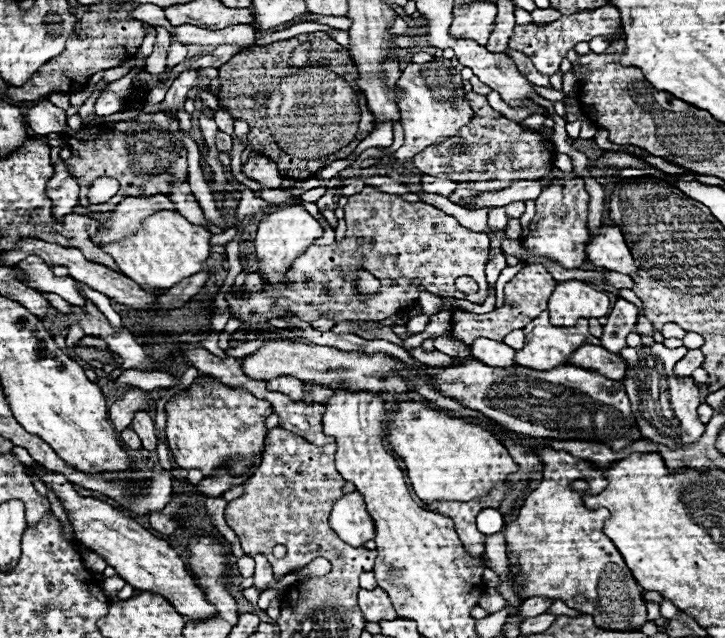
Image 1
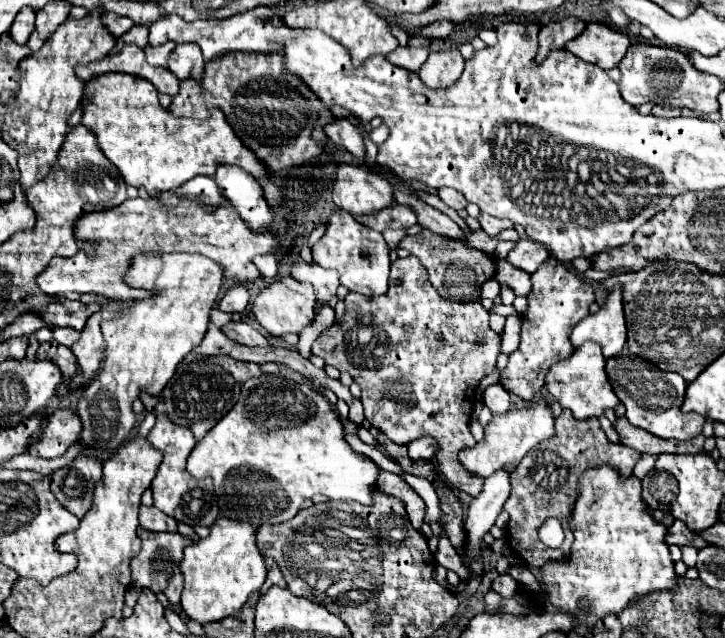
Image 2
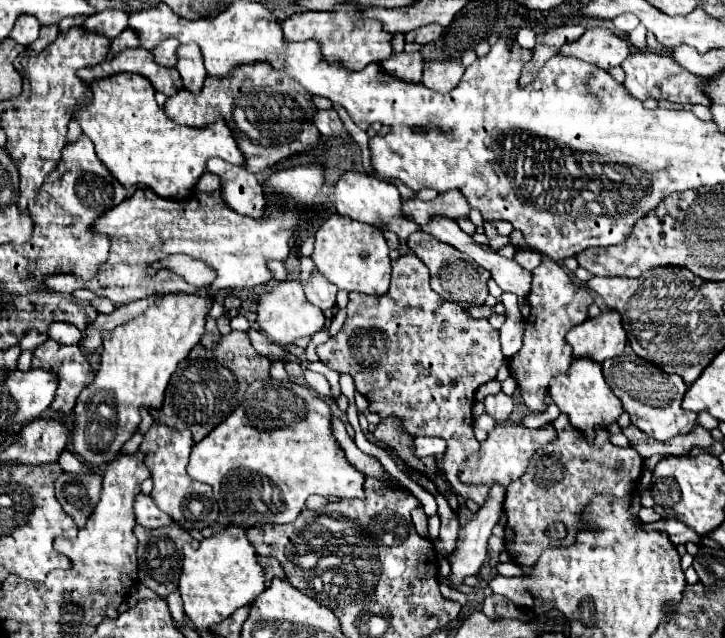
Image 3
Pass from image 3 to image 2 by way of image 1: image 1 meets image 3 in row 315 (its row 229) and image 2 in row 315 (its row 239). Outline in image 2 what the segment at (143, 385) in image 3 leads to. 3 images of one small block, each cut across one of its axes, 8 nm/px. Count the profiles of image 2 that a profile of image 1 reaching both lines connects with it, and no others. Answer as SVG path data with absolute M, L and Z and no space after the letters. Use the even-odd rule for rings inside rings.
M144 254L144 256L132 258L132 266L126 274L126 282L132 286L148 288L154 292L154 296L148 300L132 302L128 306L128 312L124 312L118 320L102 322L102 334L106 340L104 364L98 376L86 386L76 406L76 412L82 420L80 442L90 450L102 450L100 446L120 448L136 428L136 414L132 410L132 402L140 398L142 392L150 396L158 396L168 384L168 380L172 378L172 374L176 372L176 366L184 360L184 356L202 342L210 322L212 306L222 286L222 268L200 254L162 254L162 256Z

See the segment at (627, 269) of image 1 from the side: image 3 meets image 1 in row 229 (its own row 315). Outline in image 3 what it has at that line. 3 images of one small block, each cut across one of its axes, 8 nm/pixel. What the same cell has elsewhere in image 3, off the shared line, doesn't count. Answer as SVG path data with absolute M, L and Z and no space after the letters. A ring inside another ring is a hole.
M608 310L596 318L588 318L566 334L574 358L590 358L602 364L606 358L620 356L626 346L626 332L620 316Z

